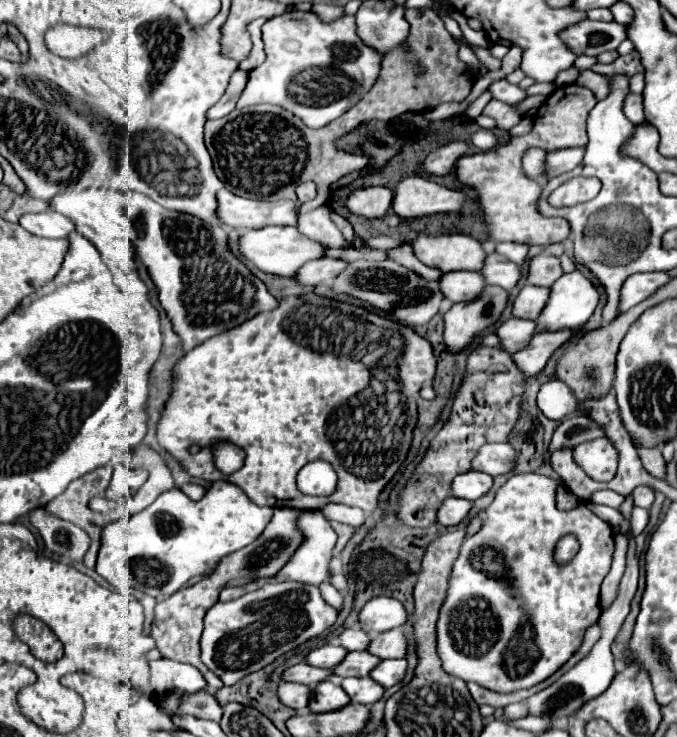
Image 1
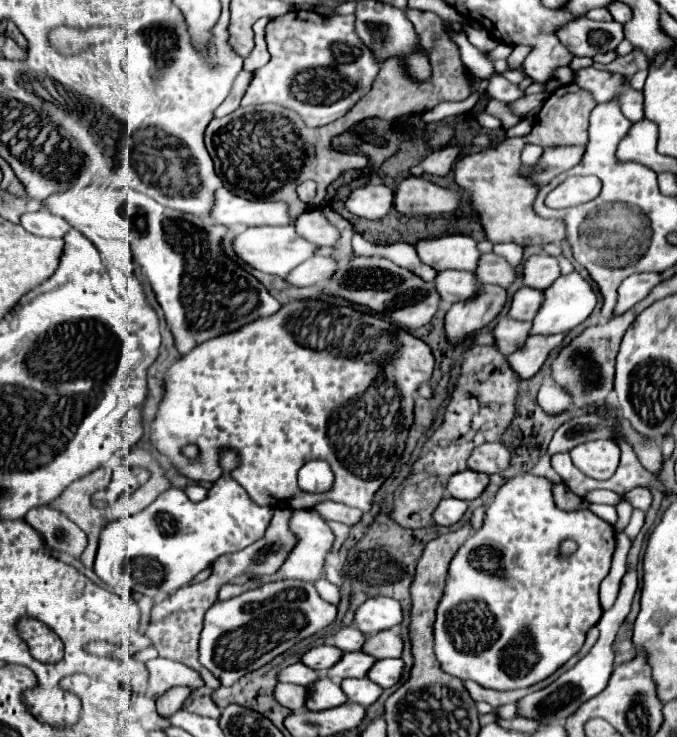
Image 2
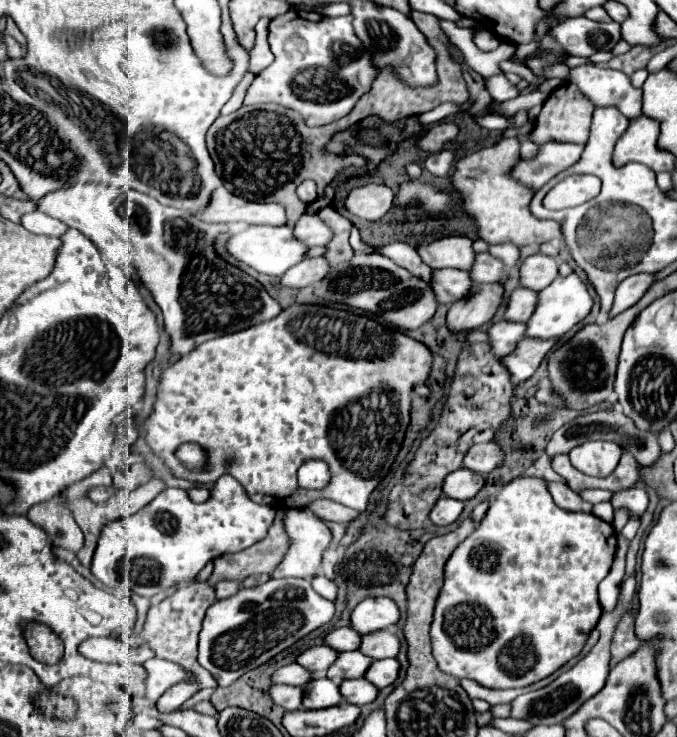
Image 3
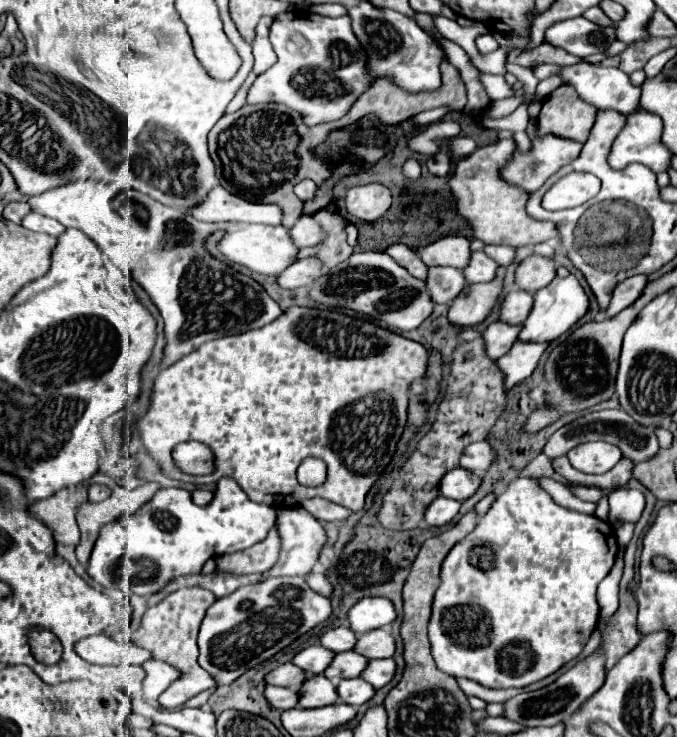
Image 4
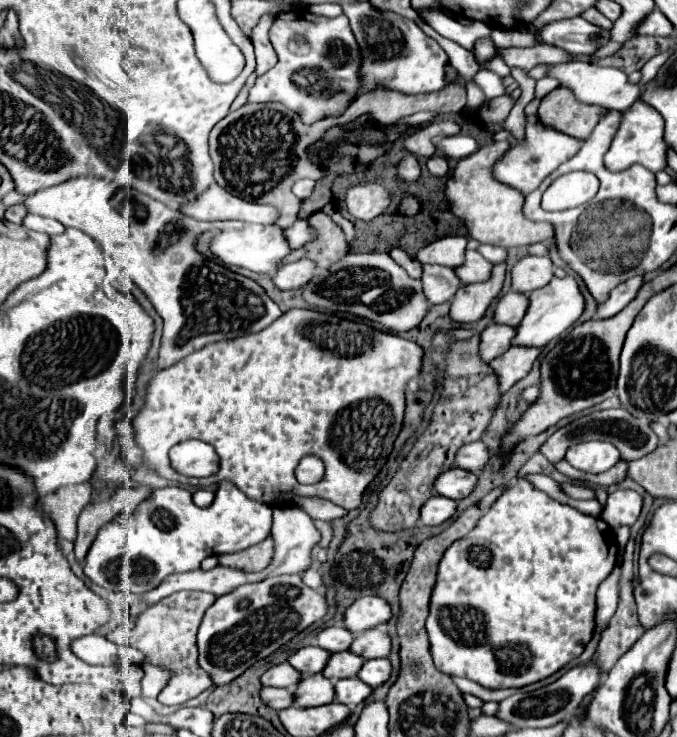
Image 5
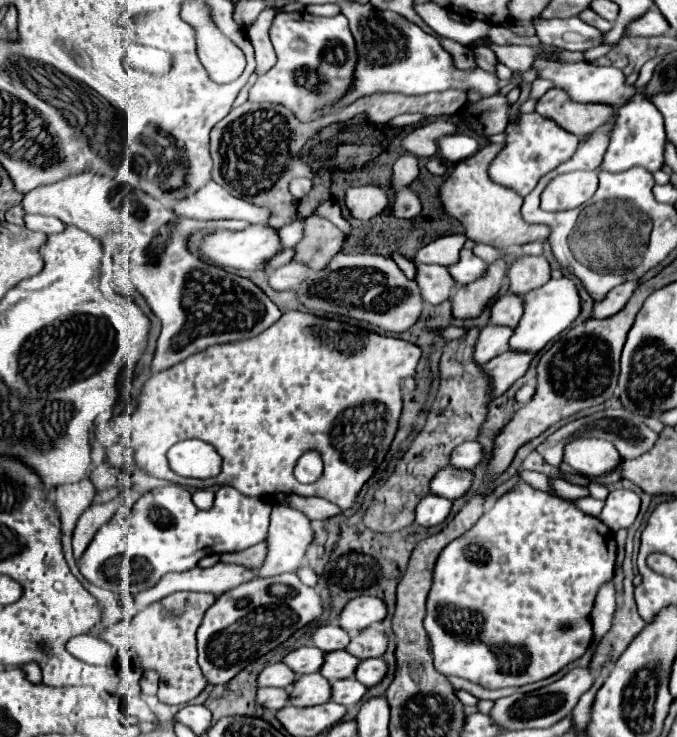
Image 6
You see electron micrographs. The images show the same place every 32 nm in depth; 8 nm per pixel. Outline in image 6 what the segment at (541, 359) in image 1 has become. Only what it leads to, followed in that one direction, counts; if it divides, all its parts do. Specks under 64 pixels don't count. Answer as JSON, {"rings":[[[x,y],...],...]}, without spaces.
{"rings":[[[508,350],[494,360],[484,364],[484,370],[488,376],[492,376],[494,396],[502,396],[518,378],[522,378],[532,362],[536,352],[520,352],[520,350]]]}

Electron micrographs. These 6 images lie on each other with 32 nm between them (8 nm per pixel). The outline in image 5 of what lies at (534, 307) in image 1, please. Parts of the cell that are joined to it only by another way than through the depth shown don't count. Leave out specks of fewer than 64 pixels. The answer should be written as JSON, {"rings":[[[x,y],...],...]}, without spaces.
{"rings":[[[510,290],[508,294],[504,294],[496,306],[496,316],[494,320],[498,324],[508,324],[508,326],[518,326],[522,322],[522,318],[526,316],[528,310],[528,296],[522,292],[514,292]]]}

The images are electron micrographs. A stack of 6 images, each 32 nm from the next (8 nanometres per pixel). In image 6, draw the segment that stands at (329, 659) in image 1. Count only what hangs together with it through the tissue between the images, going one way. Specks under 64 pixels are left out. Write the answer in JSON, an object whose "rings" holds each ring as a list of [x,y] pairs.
{"rings":[[[302,646],[298,650],[292,650],[286,658],[284,664],[288,664],[296,674],[312,674],[318,672],[324,664],[326,652],[314,646]]]}

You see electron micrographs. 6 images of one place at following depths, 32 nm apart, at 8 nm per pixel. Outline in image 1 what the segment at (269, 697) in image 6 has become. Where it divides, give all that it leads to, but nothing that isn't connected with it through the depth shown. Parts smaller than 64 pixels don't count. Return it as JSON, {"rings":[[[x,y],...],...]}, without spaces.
{"rings":[[[284,682],[280,684],[280,700],[288,704],[290,708],[296,708],[298,712],[308,710],[308,702],[312,698],[312,688],[304,684],[294,684],[294,682]]]}

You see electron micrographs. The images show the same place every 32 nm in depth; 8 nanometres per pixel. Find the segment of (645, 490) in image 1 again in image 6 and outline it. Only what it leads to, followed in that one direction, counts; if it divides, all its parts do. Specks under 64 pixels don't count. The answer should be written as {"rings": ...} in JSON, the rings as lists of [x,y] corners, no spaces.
{"rings":[[[618,488],[608,494],[604,510],[598,518],[604,520],[604,524],[608,524],[612,532],[616,532],[620,528],[630,528],[638,512],[640,512],[640,496],[632,490]]]}

